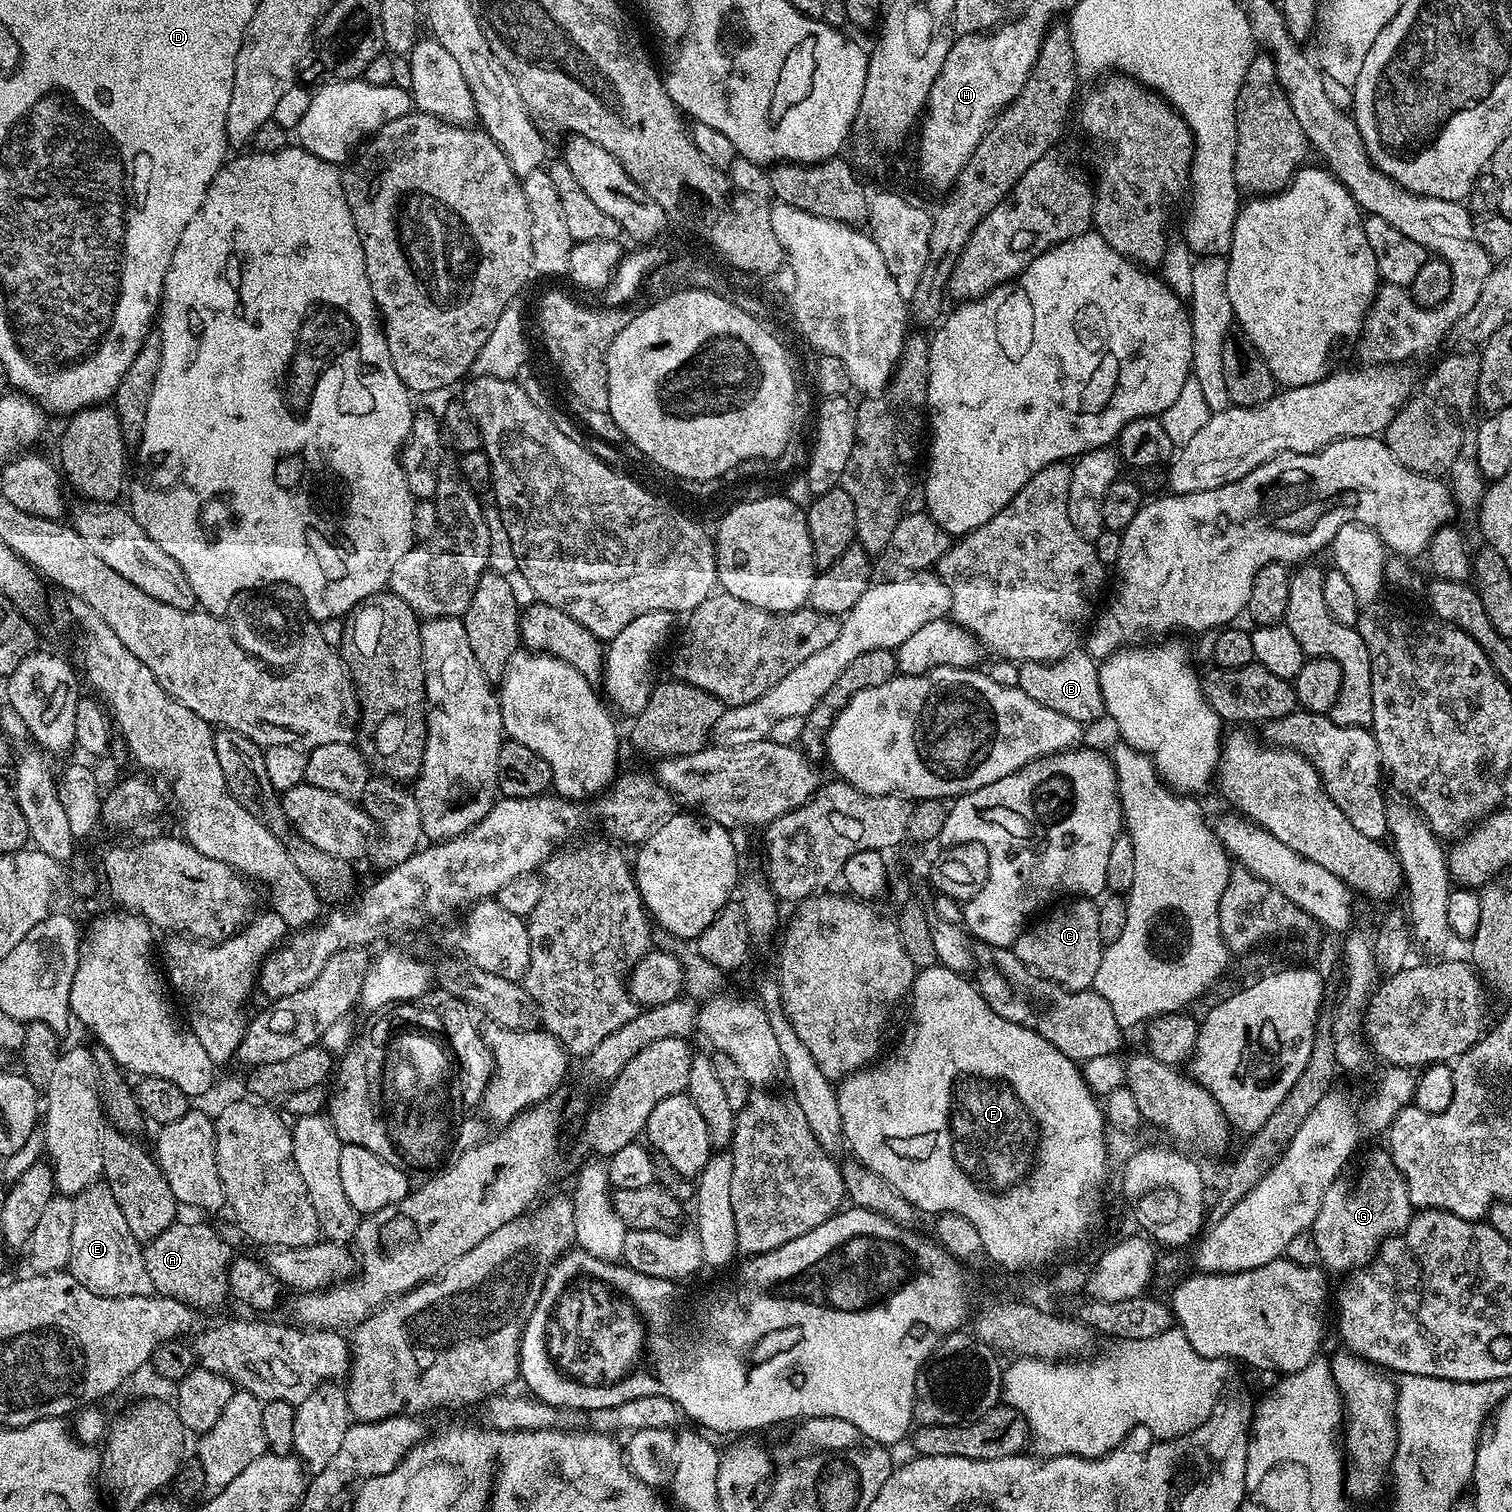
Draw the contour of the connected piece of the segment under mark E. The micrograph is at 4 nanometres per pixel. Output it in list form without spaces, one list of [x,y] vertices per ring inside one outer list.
[[[102,1182],[73,1197],[74,1227],[68,1271],[88,1290],[102,1297],[150,1296],[155,1293],[146,1270],[143,1247],[130,1232],[113,1192]]]

